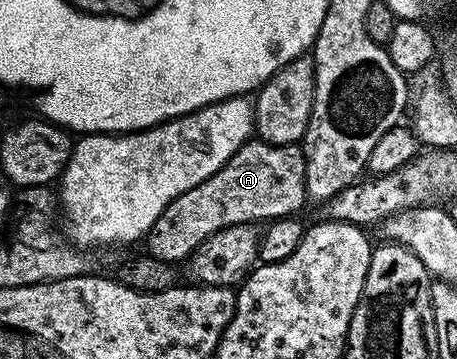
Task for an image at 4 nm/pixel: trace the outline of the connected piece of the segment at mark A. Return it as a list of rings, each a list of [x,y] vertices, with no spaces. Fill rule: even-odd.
[[[251,139],[234,152],[220,171],[164,207],[160,219],[152,223],[144,238],[145,252],[161,261],[182,263],[204,239],[216,235],[216,231],[293,217],[301,214],[302,204],[307,201],[306,157],[301,144],[273,145]]]

